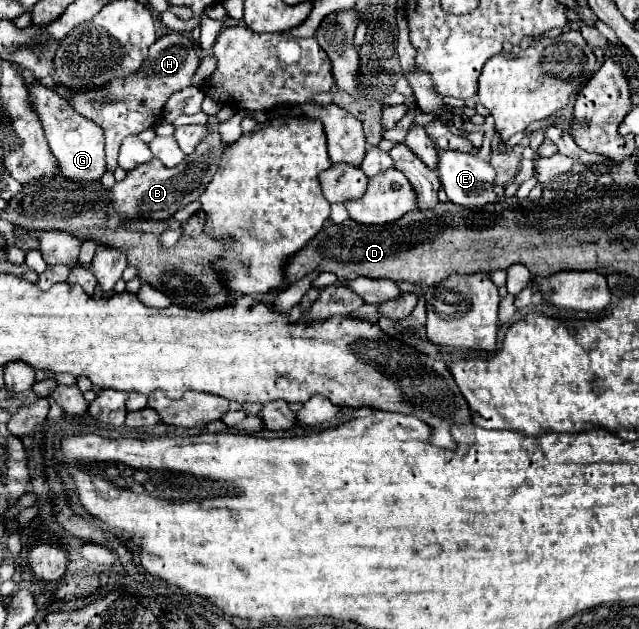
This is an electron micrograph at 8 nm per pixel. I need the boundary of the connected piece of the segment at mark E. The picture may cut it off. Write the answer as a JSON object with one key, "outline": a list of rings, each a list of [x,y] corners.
{"outline":[[[440,152],[438,174],[450,202],[472,210],[480,210],[488,202],[498,202],[494,192],[496,172],[474,154]]]}

